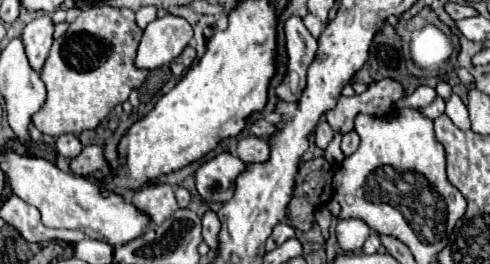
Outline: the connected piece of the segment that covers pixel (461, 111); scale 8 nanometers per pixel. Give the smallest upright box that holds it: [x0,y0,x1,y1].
[446,94,470,130]

